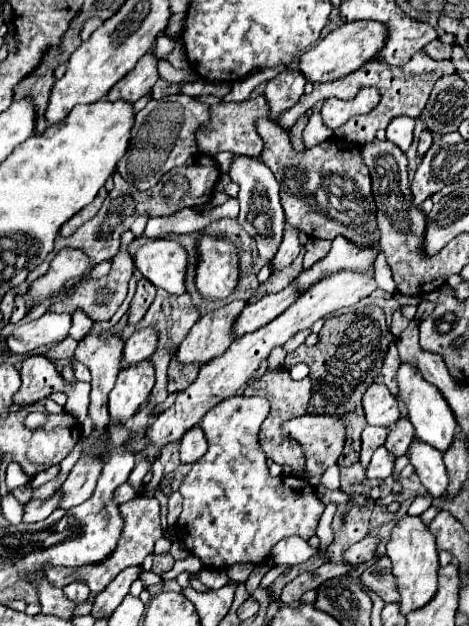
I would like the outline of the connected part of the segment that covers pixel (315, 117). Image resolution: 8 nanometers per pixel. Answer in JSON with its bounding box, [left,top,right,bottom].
[303,112,333,148]

